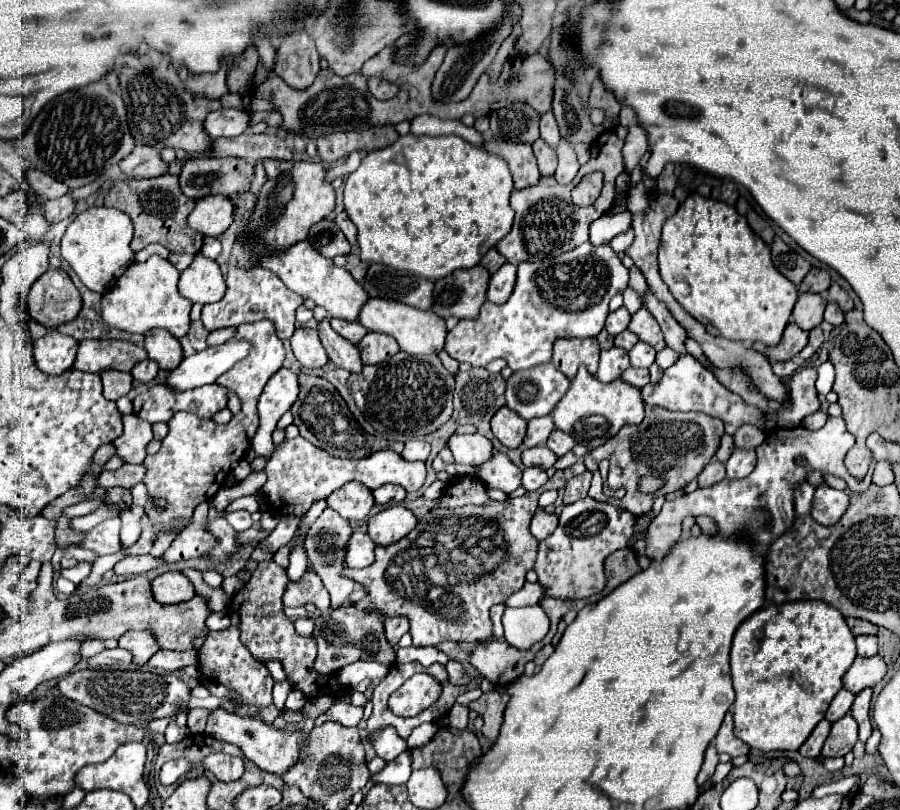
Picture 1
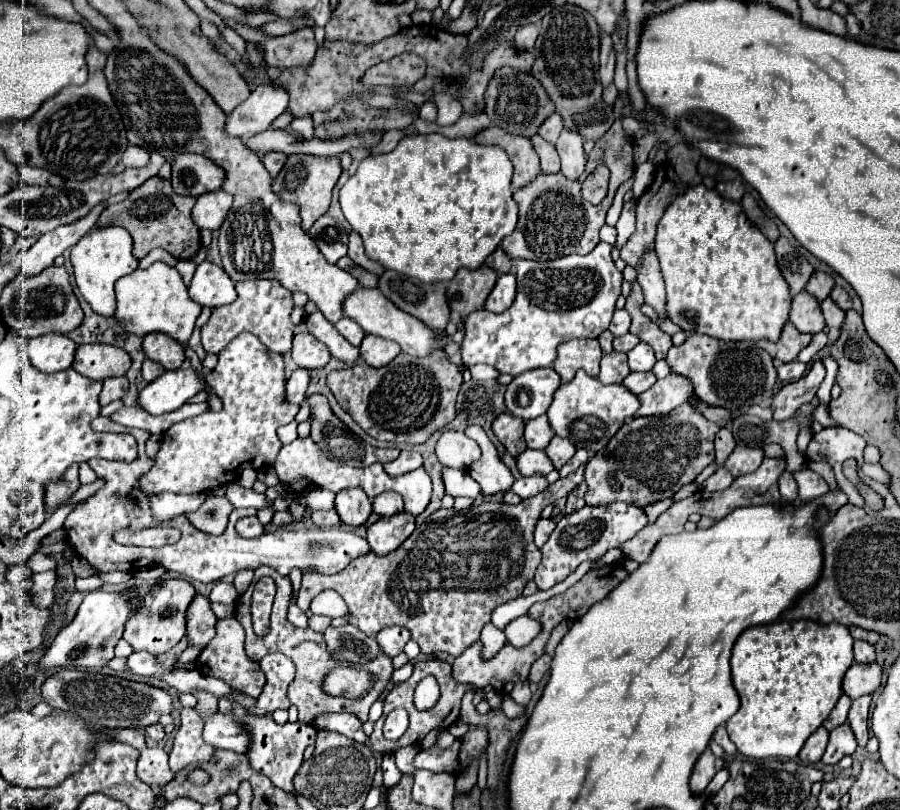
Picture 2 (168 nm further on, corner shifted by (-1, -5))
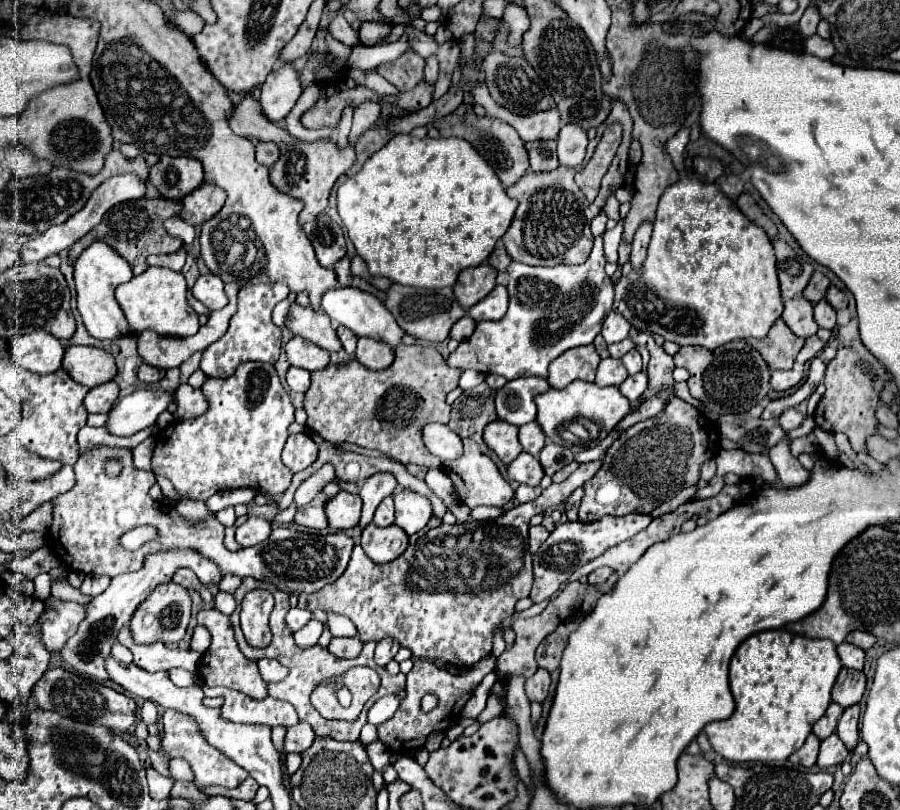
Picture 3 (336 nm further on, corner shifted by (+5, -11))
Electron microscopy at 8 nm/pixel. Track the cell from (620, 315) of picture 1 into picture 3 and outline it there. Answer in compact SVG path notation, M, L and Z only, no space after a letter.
M610 312L602 324L602 336L606 340L606 344L616 344L616 342L622 342L624 338L628 338L628 332L630 332L630 322L620 316L618 312Z

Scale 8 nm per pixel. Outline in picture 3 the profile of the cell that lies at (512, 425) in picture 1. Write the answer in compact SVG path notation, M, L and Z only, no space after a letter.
M494 420L484 428L484 442L504 464L510 464L522 452L518 428L504 420Z

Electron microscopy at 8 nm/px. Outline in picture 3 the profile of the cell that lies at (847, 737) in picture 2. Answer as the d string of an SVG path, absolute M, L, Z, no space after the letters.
M838 734L828 736L826 740L822 740L820 744L820 754L818 754L818 766L820 768L828 768L828 766L840 766L846 758L848 758L848 748L844 746L844 742L838 738Z

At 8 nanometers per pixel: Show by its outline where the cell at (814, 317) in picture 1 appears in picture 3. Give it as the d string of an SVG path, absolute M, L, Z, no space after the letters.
M804 296L784 302L782 320L796 336L802 336L802 338L814 336L818 330L818 324L812 318L812 304Z

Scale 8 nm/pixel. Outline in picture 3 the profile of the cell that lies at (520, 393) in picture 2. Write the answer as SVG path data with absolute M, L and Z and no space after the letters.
M522 376L510 380L496 394L496 414L500 420L518 427L536 420L534 396L550 386L540 376Z

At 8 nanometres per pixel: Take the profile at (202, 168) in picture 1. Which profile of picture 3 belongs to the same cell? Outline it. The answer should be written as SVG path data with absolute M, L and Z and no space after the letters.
M160 156L150 168L148 182L158 188L164 198L182 200L204 182L202 164L190 156Z

